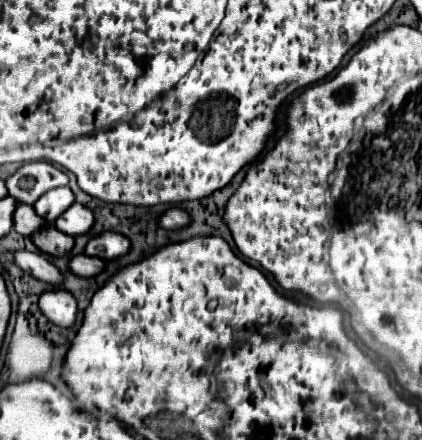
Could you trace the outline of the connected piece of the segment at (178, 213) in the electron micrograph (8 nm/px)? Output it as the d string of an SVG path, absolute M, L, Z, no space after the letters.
M174 207L174 209L168 209L166 213L162 213L158 217L158 223L164 229L180 229L180 227L184 227L184 225L190 223L190 217L188 217L188 213L184 209Z

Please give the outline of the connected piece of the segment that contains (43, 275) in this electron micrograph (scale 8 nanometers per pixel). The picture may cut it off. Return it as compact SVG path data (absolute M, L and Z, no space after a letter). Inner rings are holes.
M20 249L20 251L14 251L14 261L16 261L16 265L20 265L24 271L28 271L30 275L34 275L40 281L46 281L52 285L60 285L60 281L62 281L60 271L48 261L46 255Z

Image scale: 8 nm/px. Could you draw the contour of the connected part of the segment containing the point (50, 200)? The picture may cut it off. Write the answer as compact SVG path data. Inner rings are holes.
M58 187L48 191L46 195L42 195L36 203L34 203L34 211L46 219L48 223L54 223L70 205L74 203L74 193L70 187Z

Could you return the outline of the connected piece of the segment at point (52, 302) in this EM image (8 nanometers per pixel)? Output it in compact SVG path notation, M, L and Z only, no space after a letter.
M48 289L40 295L40 311L56 325L70 327L76 319L76 299L70 291Z

